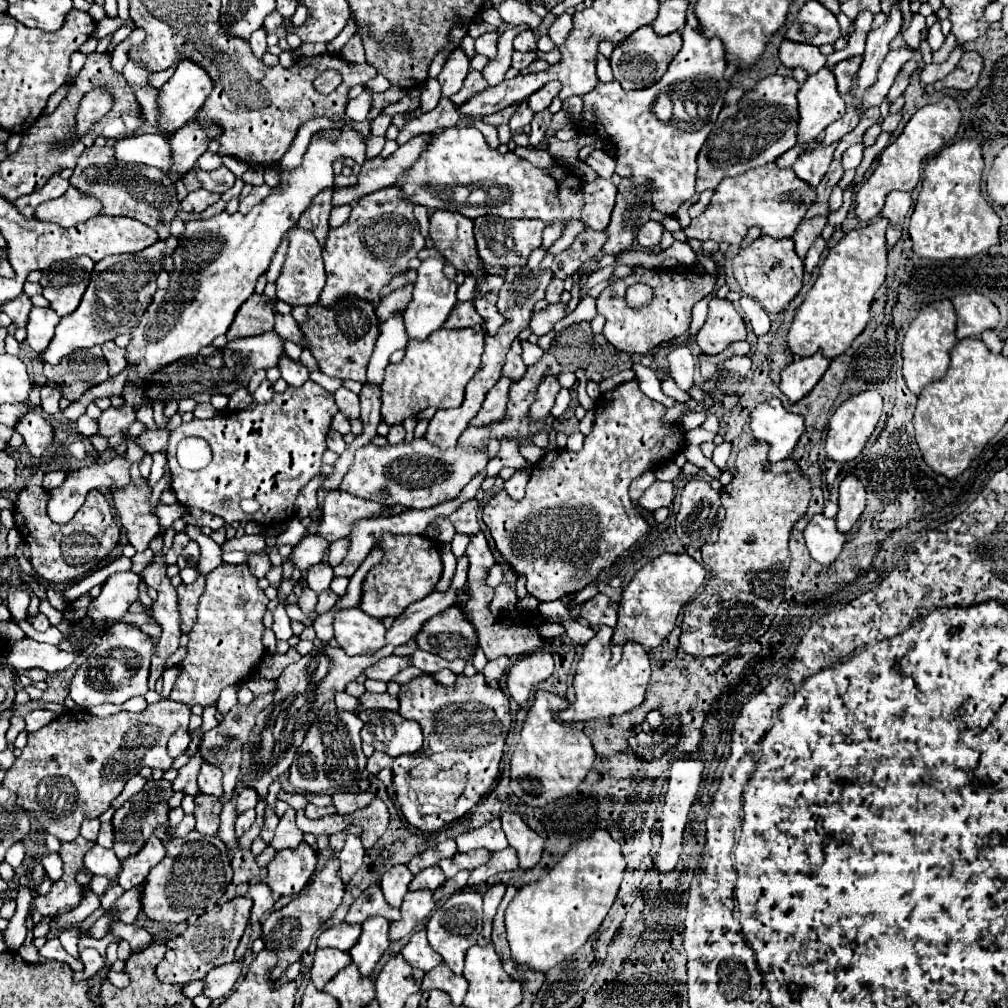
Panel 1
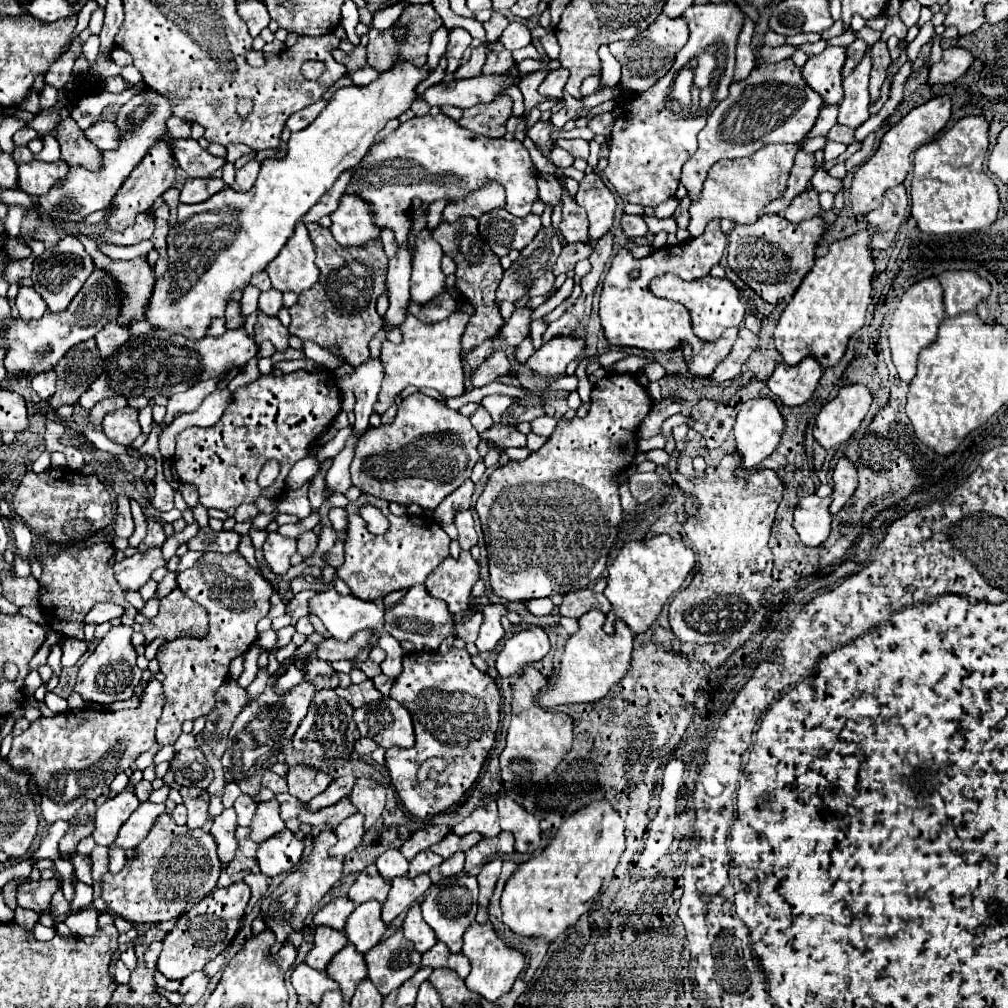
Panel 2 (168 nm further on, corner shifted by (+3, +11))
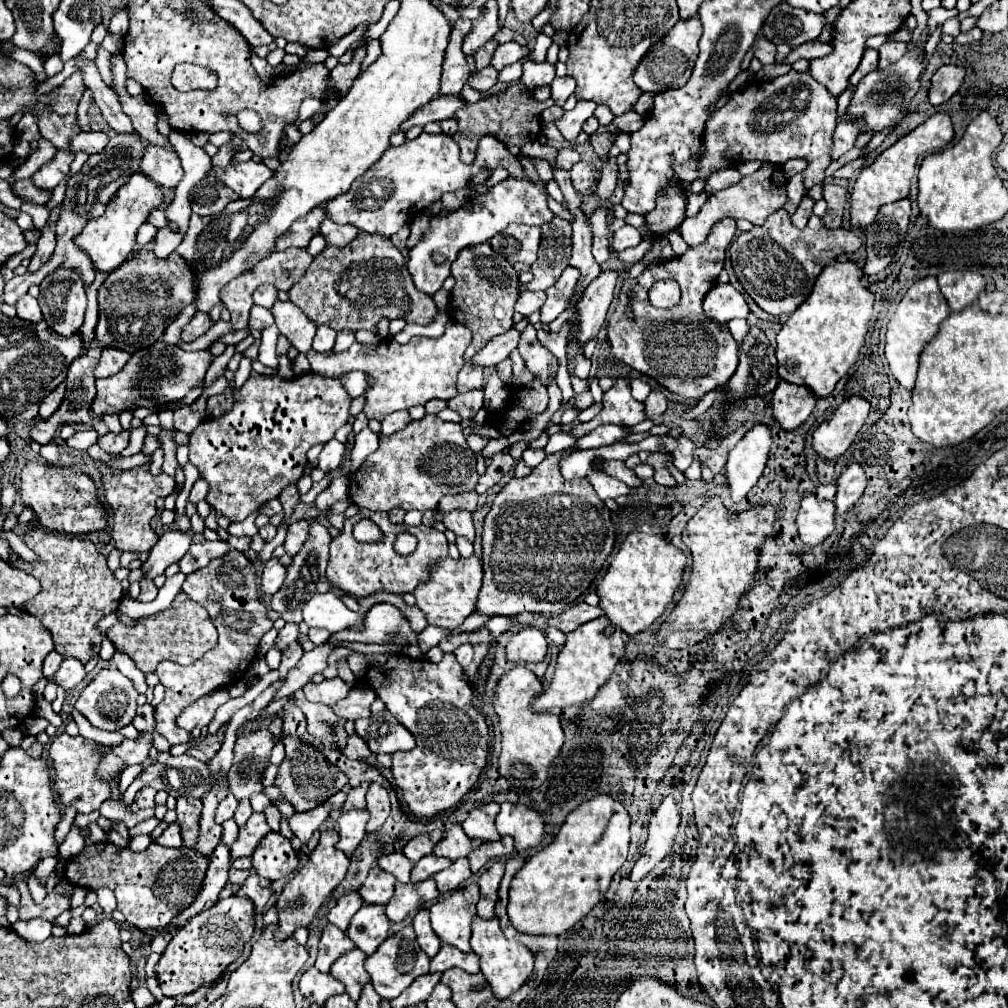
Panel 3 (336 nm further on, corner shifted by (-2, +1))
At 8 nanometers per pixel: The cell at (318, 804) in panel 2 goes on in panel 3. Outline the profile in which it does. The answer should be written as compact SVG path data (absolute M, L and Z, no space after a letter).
M340 790L338 794L330 796L322 806L316 806L314 810L310 812L300 812L300 814L294 814L290 818L290 828L294 832L294 836L300 840L300 842L308 842L312 838L312 834L324 824L324 820L328 818L328 814L332 810L340 810L342 804L346 800L346 792Z

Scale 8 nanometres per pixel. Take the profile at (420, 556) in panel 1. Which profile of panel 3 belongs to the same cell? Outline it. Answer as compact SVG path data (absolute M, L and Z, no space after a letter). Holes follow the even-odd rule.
M360 510L356 516L346 518L342 532L330 542L330 560L328 560L328 570L326 570L328 580L336 588L340 588L342 592L346 592L354 598L366 598L366 596L376 594L376 592L390 592L390 594L414 592L418 584L422 584L422 582L426 582L426 578L430 578L432 562L448 556L448 540L444 536L444 532L438 532L436 528L426 528L426 526L412 528L412 534L418 540L418 546L412 554L402 556L394 550L394 542L398 538L398 534L402 534L402 532L410 532L410 528L392 524L388 520L388 512ZM362 518L374 520L380 526L380 530L384 532L386 538L380 540L380 542L374 542L374 544L358 542L352 536L352 526Z

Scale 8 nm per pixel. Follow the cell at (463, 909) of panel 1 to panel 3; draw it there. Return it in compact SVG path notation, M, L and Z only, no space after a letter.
M468 884L430 906L432 928L444 944L470 952L470 924L476 916L478 898L478 886Z

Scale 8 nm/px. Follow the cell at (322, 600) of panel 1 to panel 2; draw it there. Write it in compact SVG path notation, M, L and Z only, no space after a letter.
M303 590L303 592L299 592L299 594L295 594L293 596L293 600L287 604L287 614L293 618L293 620L299 620L299 618L303 618L303 616L307 616L309 614L309 598L313 596L313 590Z

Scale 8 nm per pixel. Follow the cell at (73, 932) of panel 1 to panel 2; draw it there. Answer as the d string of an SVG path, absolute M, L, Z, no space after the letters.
M87 908L71 912L65 918L65 924L73 936L93 936L97 932L97 922L87 922Z

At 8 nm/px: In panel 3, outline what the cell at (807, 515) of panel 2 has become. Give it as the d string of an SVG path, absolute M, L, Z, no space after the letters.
M806 496L798 510L798 532L804 544L822 544L834 532L834 502L818 502L816 496Z

